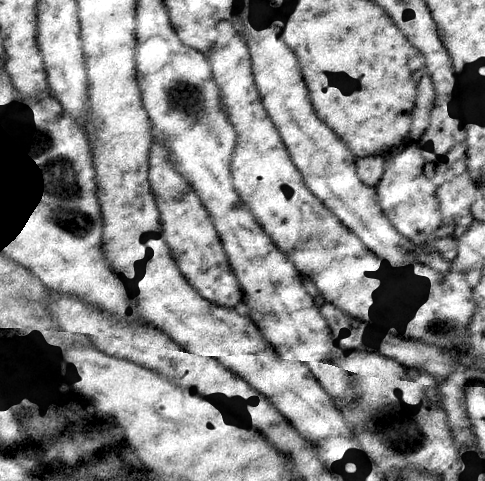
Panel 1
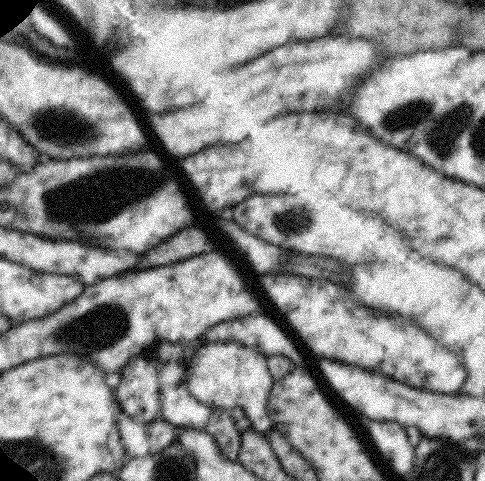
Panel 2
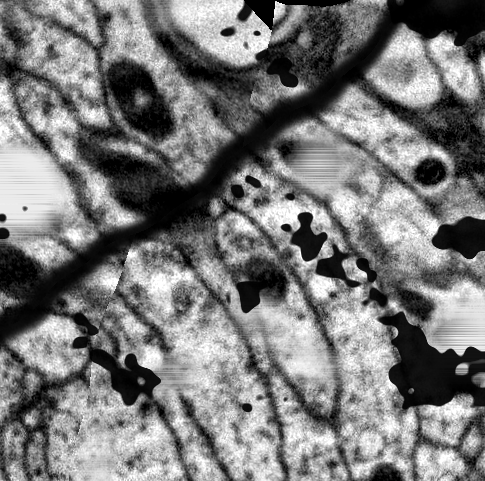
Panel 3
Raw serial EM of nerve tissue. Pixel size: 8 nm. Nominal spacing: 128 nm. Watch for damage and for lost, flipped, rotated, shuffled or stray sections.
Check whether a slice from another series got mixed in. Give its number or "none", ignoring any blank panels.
none

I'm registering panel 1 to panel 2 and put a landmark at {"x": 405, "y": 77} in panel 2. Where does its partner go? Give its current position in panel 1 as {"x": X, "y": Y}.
{"x": 32, "y": 240}

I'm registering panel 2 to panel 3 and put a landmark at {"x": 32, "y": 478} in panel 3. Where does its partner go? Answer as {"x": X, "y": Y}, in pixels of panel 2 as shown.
{"x": 295, "y": 475}

